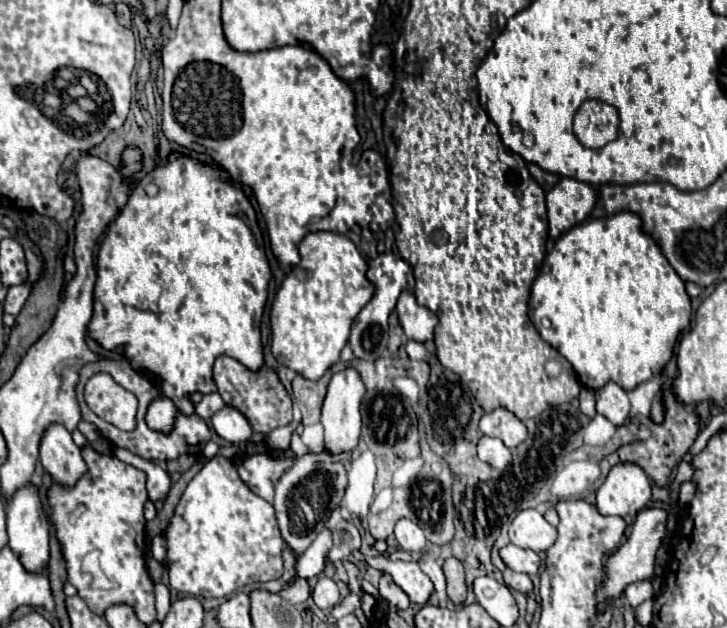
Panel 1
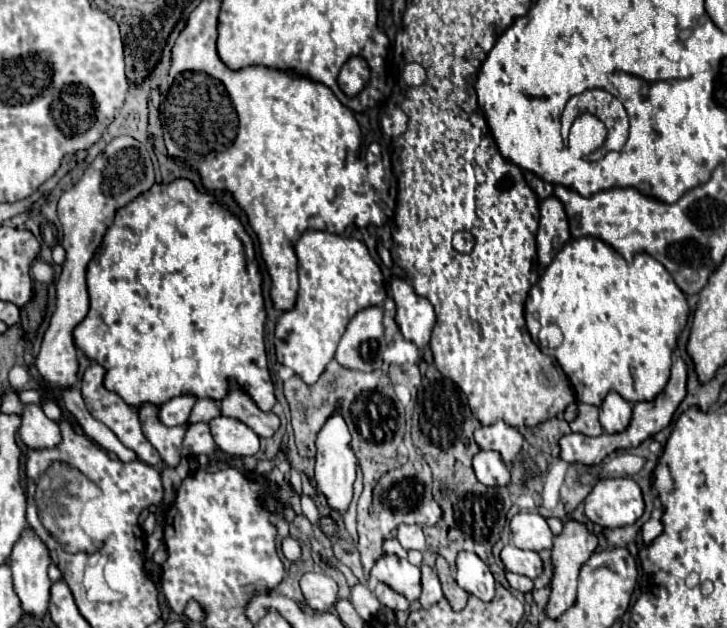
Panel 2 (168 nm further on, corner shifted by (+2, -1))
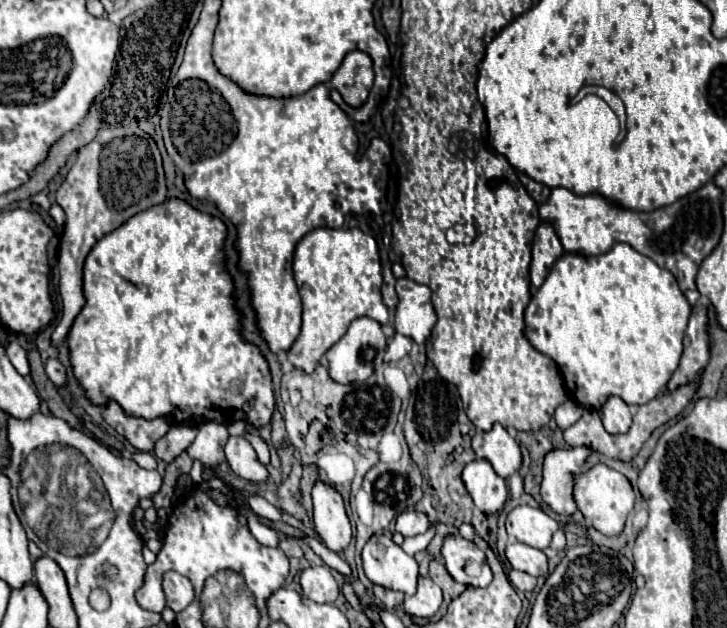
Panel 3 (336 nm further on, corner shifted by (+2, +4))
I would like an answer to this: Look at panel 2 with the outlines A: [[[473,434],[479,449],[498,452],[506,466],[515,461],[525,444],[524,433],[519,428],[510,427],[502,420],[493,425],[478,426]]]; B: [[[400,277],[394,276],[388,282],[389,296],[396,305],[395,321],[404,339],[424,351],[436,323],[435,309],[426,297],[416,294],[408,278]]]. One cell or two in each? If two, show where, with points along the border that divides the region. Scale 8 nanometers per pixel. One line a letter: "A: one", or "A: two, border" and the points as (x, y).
A: one
B: one

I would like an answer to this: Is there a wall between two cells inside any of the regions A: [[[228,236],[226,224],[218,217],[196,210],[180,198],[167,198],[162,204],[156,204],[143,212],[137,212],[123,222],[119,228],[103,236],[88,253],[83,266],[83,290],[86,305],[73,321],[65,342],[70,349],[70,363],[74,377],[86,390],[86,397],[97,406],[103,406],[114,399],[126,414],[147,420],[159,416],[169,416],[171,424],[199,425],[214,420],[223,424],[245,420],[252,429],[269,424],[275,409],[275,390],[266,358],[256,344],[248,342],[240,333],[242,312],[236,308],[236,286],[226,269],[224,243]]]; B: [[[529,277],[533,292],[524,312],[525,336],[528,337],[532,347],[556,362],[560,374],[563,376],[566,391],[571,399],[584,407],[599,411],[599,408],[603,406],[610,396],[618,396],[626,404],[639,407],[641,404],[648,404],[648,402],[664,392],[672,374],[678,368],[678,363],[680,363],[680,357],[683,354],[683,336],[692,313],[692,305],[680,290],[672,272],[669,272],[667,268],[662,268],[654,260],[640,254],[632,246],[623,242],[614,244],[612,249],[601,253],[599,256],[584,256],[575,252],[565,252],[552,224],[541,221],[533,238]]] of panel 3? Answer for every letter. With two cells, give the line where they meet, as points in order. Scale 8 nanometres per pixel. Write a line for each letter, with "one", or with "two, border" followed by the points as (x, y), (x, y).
A: one
B: two, border (565, 252), (554, 261), (543, 281), (533, 290)

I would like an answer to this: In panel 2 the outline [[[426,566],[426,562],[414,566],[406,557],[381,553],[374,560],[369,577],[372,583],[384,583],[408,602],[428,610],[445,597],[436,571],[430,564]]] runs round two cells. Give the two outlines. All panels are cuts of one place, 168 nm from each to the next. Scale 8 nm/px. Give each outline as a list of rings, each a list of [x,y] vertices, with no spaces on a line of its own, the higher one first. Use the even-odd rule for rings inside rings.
[[[383,554],[374,560],[369,577],[372,583],[380,582],[400,593],[408,602],[417,603],[421,595],[421,570],[408,559],[398,555]]]
[[[426,562],[420,566],[421,595],[420,598],[417,599],[417,607],[424,610],[434,607],[440,600],[445,599],[436,571],[433,569],[432,565],[429,564],[429,567],[426,566]]]

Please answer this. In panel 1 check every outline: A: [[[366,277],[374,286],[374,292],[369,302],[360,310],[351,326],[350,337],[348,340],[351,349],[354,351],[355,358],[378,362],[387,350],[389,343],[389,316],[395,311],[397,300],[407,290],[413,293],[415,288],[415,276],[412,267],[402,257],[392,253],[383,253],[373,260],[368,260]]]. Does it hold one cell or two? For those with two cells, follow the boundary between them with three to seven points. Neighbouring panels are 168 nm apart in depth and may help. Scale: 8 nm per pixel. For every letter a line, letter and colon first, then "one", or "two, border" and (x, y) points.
A: one

